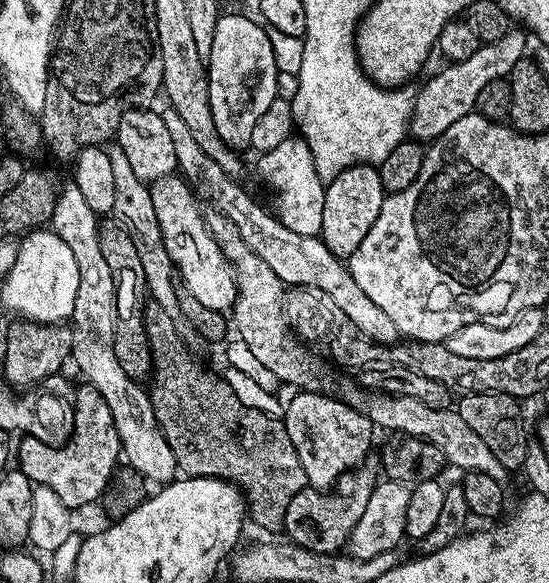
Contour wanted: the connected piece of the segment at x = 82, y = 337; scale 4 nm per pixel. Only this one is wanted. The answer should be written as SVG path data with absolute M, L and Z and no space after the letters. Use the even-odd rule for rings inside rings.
M75 180L59 187L50 228L62 240L66 240L74 260L78 263L78 296L74 300L74 312L70 319L72 332L71 361L85 374L87 385L98 388L110 404L114 426L118 431L121 453L127 465L143 475L145 481L167 484L175 479L178 472L173 450L157 424L152 411L152 400L137 379L122 372L122 364L114 352L114 332L116 331L116 285L106 264L100 247L100 222L98 215L86 204Z

